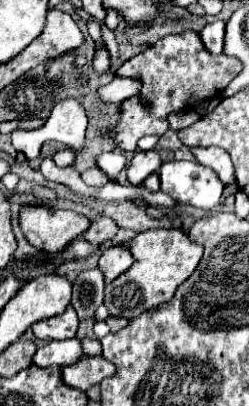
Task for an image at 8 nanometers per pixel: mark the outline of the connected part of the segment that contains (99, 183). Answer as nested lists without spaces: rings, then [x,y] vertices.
[[[96,166],[84,170],[82,172],[82,180],[84,180],[84,184],[94,186],[94,188],[102,188],[102,186],[108,184],[108,176],[100,168],[96,168]]]

